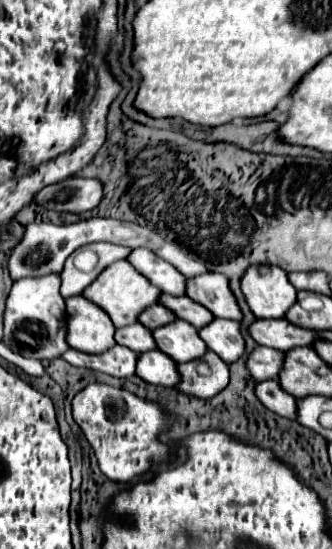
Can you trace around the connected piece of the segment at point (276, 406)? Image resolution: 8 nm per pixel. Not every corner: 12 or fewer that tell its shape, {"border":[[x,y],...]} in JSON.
{"border":[[276,381],[256,383],[254,391],[266,409],[296,419],[296,399]]}

